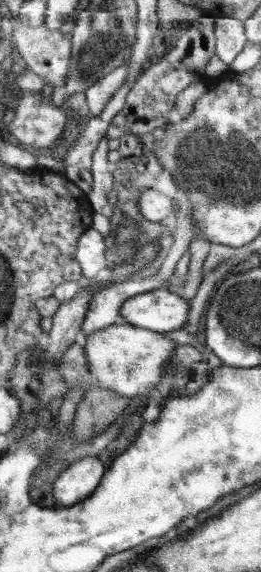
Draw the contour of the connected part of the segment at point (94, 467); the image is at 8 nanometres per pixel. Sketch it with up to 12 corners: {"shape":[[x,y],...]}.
{"shape":[[98,457],[62,471],[53,487],[56,505],[85,500],[107,471]]}

